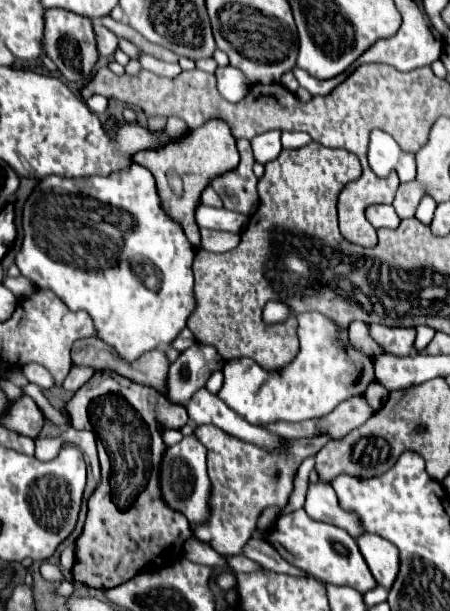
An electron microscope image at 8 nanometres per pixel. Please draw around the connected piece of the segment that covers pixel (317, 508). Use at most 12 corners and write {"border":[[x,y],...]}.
{"border":[[309,484],[305,512],[347,530],[355,540],[365,526],[341,508],[331,484]]}

